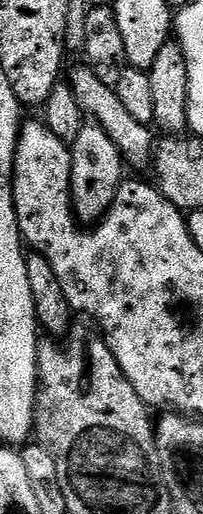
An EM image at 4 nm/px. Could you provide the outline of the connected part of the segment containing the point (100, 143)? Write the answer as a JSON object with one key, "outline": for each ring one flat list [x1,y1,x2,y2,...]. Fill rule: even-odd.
{"outline":[[94,121,84,122,77,139,69,146,71,148,71,206,80,224,93,225,107,214,116,199,116,194,125,177,125,174,123,175,125,160,117,145,114,145,99,123]]}

